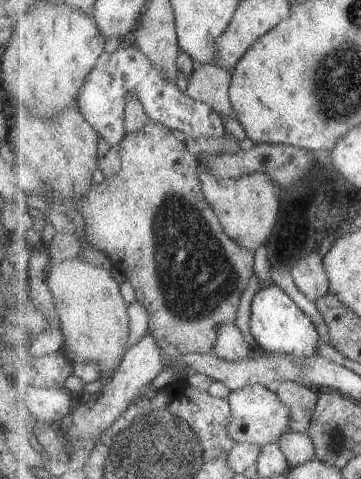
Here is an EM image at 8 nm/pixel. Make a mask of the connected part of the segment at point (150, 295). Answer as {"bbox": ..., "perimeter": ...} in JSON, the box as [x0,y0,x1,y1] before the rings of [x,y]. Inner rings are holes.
{"bbox":[75,121,255,359],"perimeter":[[[155,121],[147,123],[145,127],[142,127],[139,131],[136,132],[129,132],[126,134],[126,137],[123,138],[123,141],[119,145],[120,154],[122,157],[122,168],[117,175],[114,175],[110,178],[105,178],[105,181],[102,181],[100,184],[93,184],[91,186],[90,192],[85,198],[80,198],[79,203],[75,200],[75,203],[78,204],[78,211],[81,213],[81,221],[85,223],[85,235],[87,237],[87,241],[91,244],[93,248],[99,249],[107,255],[111,261],[112,265],[116,267],[131,283],[131,285],[135,288],[135,299],[138,302],[141,302],[149,312],[150,322],[149,322],[149,331],[153,334],[158,341],[158,344],[162,347],[165,355],[169,356],[171,359],[181,359],[186,355],[194,354],[194,353],[202,353],[202,354],[209,354],[211,351],[214,351],[214,347],[216,346],[216,341],[218,338],[218,329],[225,324],[233,324],[235,319],[237,319],[237,309],[239,309],[239,303],[241,303],[241,295],[243,295],[243,291],[247,289],[247,285],[249,285],[249,281],[251,281],[251,277],[253,277],[253,265],[255,265],[255,255],[253,254],[254,251],[248,250],[244,248],[241,244],[236,242],[225,230],[222,226],[221,220],[217,212],[214,210],[214,207],[206,200],[206,195],[202,190],[202,179],[200,176],[200,158],[194,157],[189,153],[189,149],[185,147],[185,143],[179,141],[175,135],[173,135],[172,129],[169,129],[167,126],[163,124],[156,123]]]}

